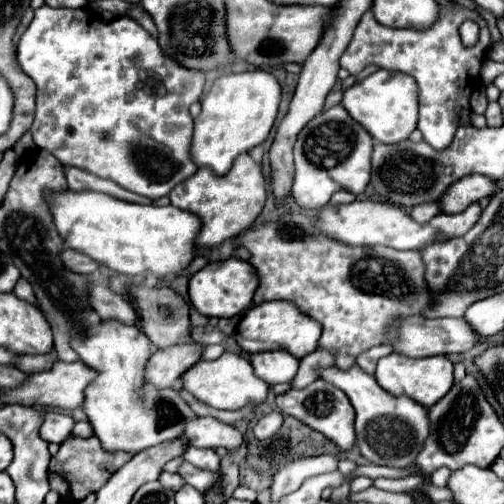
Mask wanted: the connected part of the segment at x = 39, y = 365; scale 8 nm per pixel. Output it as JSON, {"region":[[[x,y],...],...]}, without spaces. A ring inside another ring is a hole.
{"region":[[[55,349],[51,353],[47,353],[47,357],[43,357],[43,355],[20,355],[17,357],[17,367],[25,373],[39,373],[43,369],[49,369],[55,359],[57,359]]]}

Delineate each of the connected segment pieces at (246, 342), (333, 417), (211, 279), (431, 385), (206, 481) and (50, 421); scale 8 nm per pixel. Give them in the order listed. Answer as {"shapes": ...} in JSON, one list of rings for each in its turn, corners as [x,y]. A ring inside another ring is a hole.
{"shapes":[[[[265,301],[263,305],[253,305],[243,315],[235,339],[247,353],[285,349],[293,357],[303,359],[317,349],[319,333],[319,323],[311,321],[311,317],[303,317],[303,313],[299,313],[299,309],[295,309],[295,305],[291,305],[289,301]]],[[[313,381],[311,385],[303,389],[289,389],[283,395],[277,395],[277,407],[281,413],[291,415],[311,429],[323,433],[329,437],[341,451],[349,451],[355,445],[355,431],[353,431],[353,421],[355,421],[355,411],[351,409],[351,403],[347,401],[347,395],[341,389],[335,389],[333,385],[325,381]]],[[[229,257],[225,261],[207,263],[201,271],[197,271],[189,279],[189,299],[195,305],[195,309],[205,317],[217,317],[217,315],[235,317],[249,309],[257,285],[259,277],[255,277],[255,269],[251,269],[251,263],[241,261],[237,257]]],[[[391,353],[377,363],[375,379],[387,393],[391,393],[395,397],[405,395],[423,407],[431,407],[451,389],[451,385],[453,385],[453,363],[445,355],[411,359],[411,357],[399,355],[399,353]]],[[[187,461],[181,463],[181,467],[179,467],[177,473],[185,479],[185,483],[193,485],[199,493],[205,493],[205,491],[219,479],[219,473],[211,473],[211,471],[197,469],[197,467],[193,467],[193,465],[187,463]]],[[[45,411],[39,435],[47,443],[63,443],[67,437],[71,437],[73,425],[75,425],[75,419],[71,415],[57,413],[57,411]]]]}

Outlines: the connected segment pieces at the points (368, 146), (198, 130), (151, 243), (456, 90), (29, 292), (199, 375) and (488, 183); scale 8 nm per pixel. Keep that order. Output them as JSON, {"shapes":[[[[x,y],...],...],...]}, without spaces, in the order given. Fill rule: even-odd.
{"shapes":[[[[335,105],[319,113],[297,137],[295,153],[295,181],[291,195],[303,209],[321,209],[329,203],[335,191],[347,189],[355,195],[363,193],[371,177],[373,137],[349,117],[343,105]]],[[[247,71],[221,75],[211,91],[201,101],[201,115],[195,119],[195,131],[191,141],[191,159],[197,167],[209,167],[217,175],[231,169],[233,159],[241,153],[261,145],[277,117],[281,101],[281,87],[277,79],[267,71]]],[[[45,191],[45,199],[65,247],[95,259],[115,273],[131,277],[171,277],[183,271],[195,257],[193,239],[197,237],[195,233],[199,233],[201,223],[199,217],[189,211],[175,209],[173,205],[157,207],[127,203],[95,191]]],[[[461,5],[441,7],[439,21],[425,31],[383,27],[373,17],[373,13],[367,11],[357,23],[347,51],[341,55],[341,67],[351,75],[359,75],[367,65],[379,65],[387,71],[401,71],[411,75],[419,87],[419,129],[423,133],[423,139],[433,149],[445,149],[453,141],[457,127],[469,123],[471,91],[479,87],[479,71],[489,45],[491,37],[485,19]],[[465,19],[471,19],[481,27],[479,43],[469,49],[463,47],[457,31],[457,27]]],[[[19,279],[17,281],[17,285],[15,285],[15,289],[13,289],[13,293],[19,297],[19,299],[23,299],[23,301],[29,301],[29,303],[33,303],[35,305],[35,295],[33,295],[33,289],[31,289],[31,285],[29,285],[29,281],[27,279]]],[[[227,351],[215,361],[199,361],[181,377],[181,381],[183,381],[183,389],[193,393],[199,401],[215,409],[229,409],[229,411],[243,409],[245,405],[255,407],[263,403],[269,393],[269,385],[253,375],[251,363],[245,357],[237,353],[227,353]]],[[[467,175],[461,181],[453,183],[449,191],[439,199],[443,213],[461,213],[471,203],[481,201],[483,197],[491,197],[495,193],[497,181],[483,175]]]]}

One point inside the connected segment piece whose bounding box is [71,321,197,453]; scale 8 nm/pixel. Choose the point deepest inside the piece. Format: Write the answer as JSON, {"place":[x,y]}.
{"place":[126,414]}

